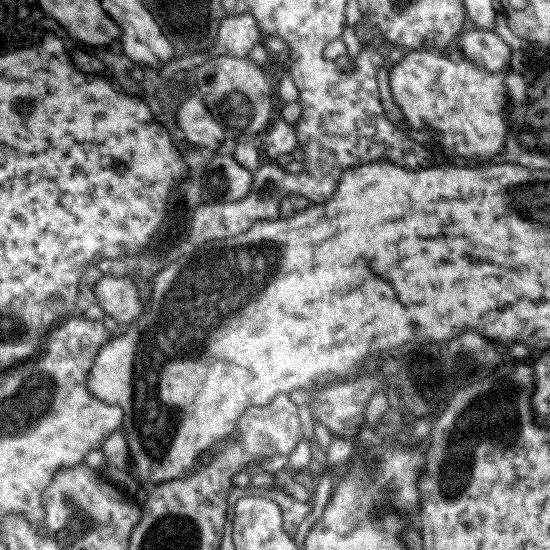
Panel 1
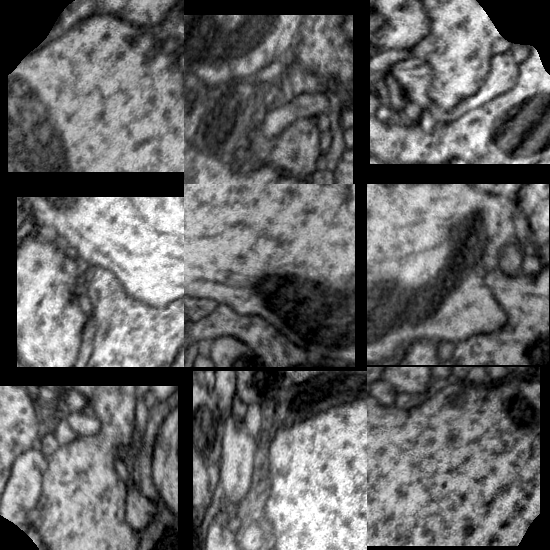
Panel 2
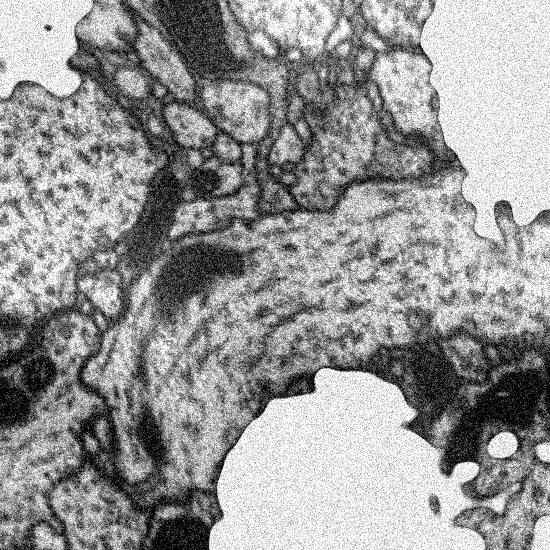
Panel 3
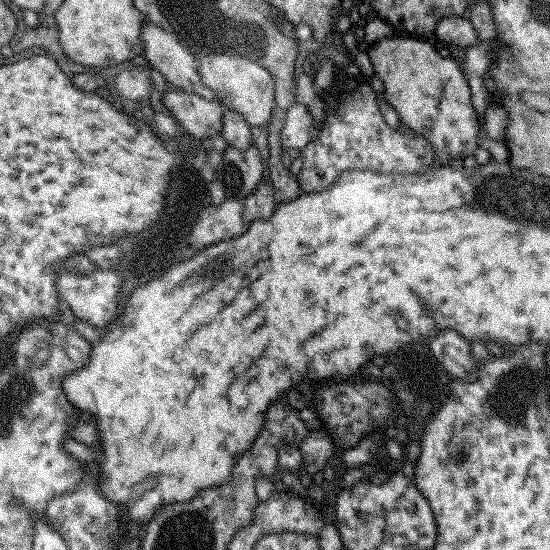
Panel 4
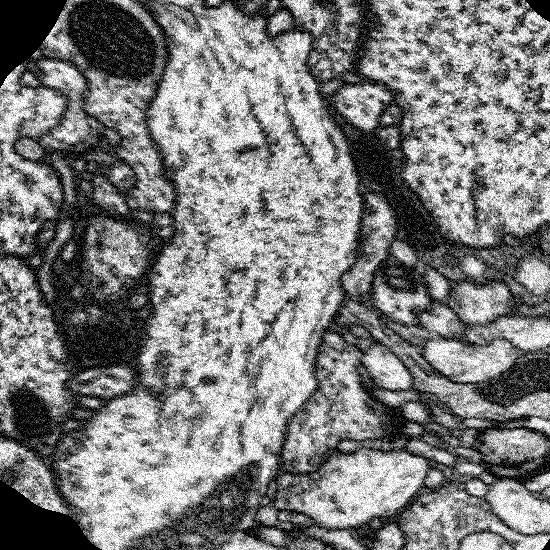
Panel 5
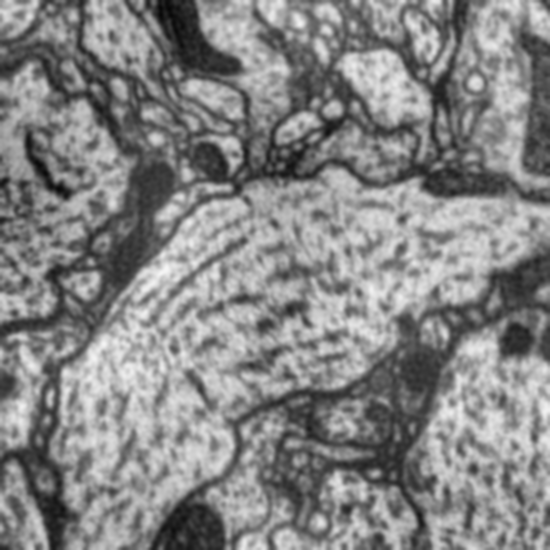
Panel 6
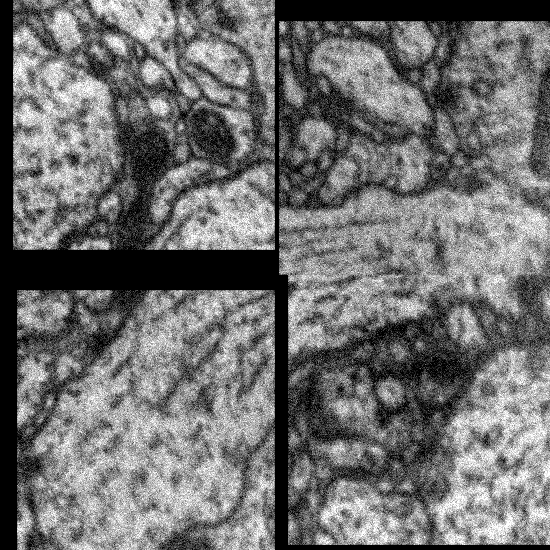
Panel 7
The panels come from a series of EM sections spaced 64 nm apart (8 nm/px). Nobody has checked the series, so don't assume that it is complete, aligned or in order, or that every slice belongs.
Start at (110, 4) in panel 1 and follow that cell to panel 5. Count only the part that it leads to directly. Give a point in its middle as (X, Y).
(525, 334)

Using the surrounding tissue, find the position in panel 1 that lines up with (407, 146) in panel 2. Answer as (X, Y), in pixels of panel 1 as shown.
(246, 448)

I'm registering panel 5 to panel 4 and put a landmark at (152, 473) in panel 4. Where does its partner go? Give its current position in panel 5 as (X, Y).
(205, 64)

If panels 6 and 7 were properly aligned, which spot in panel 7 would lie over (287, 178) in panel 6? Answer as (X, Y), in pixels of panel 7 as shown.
(309, 209)

